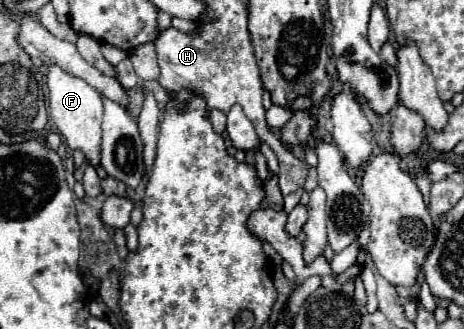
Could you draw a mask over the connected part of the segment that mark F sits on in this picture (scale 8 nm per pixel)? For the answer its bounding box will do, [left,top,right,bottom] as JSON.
[47,64,103,166]

